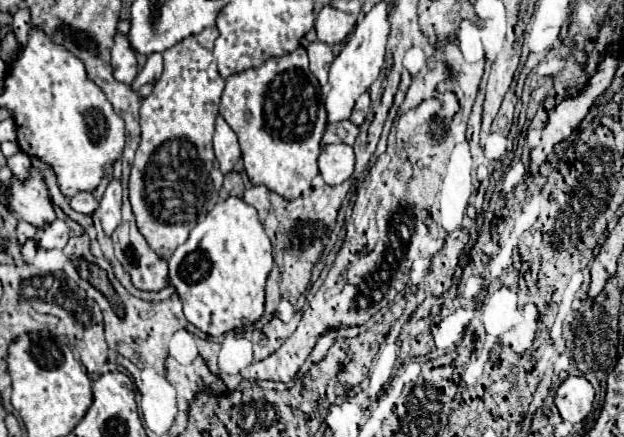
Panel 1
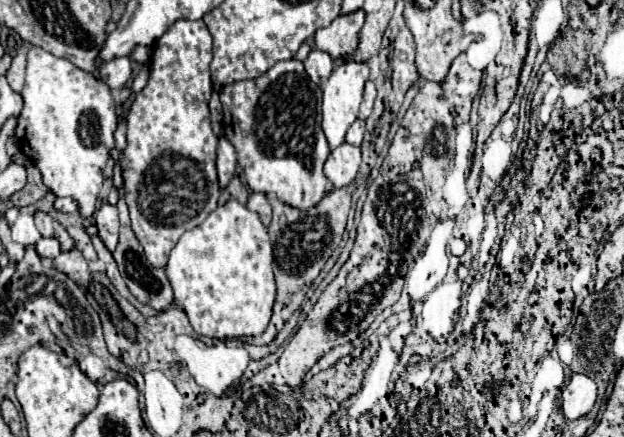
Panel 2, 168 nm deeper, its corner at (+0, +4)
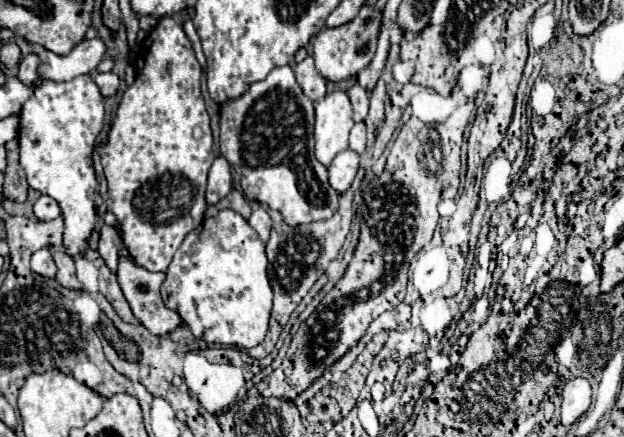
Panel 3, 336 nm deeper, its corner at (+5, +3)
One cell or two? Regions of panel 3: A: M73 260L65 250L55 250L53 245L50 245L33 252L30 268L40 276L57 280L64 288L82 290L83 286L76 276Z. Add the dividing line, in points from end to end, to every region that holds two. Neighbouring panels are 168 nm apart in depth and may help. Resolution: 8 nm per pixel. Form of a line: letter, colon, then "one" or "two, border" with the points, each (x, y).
A: two, border (48, 248), (56, 267), (55, 278)

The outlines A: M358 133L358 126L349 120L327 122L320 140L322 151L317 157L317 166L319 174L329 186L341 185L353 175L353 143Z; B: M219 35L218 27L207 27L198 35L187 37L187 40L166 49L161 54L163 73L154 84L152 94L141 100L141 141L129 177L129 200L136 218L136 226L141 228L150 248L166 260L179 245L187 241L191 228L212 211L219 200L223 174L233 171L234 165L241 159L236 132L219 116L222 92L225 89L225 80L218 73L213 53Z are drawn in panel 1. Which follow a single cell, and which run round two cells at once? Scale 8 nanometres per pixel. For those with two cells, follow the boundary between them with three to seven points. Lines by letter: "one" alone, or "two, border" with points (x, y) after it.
A: two, border (352, 146), (346, 142), (337, 142), (328, 143), (322, 147)
B: two, border (219, 116), (214, 122), (212, 148), (217, 167), (223, 173)

